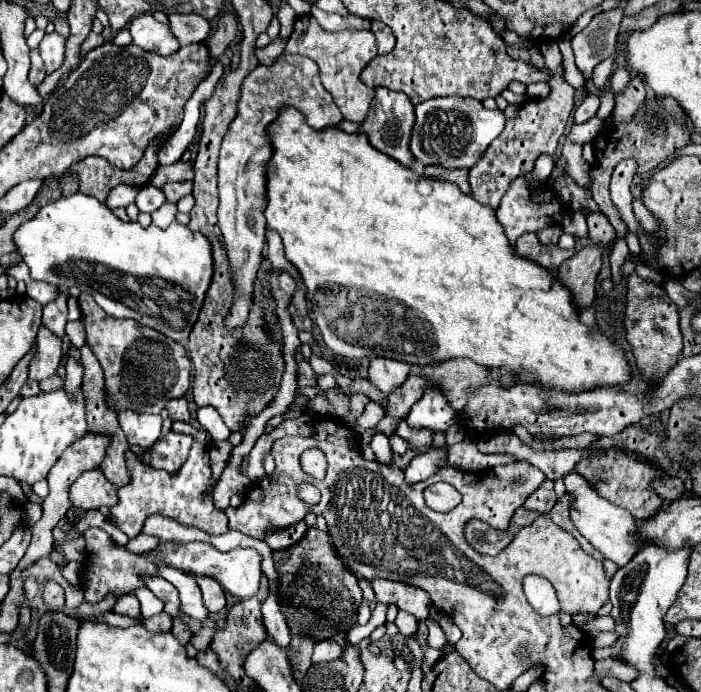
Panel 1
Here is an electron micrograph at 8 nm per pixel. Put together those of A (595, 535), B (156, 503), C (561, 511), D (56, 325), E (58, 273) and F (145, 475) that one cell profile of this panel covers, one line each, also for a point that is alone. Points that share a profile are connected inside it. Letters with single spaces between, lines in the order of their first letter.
A
B F
C
D
E

